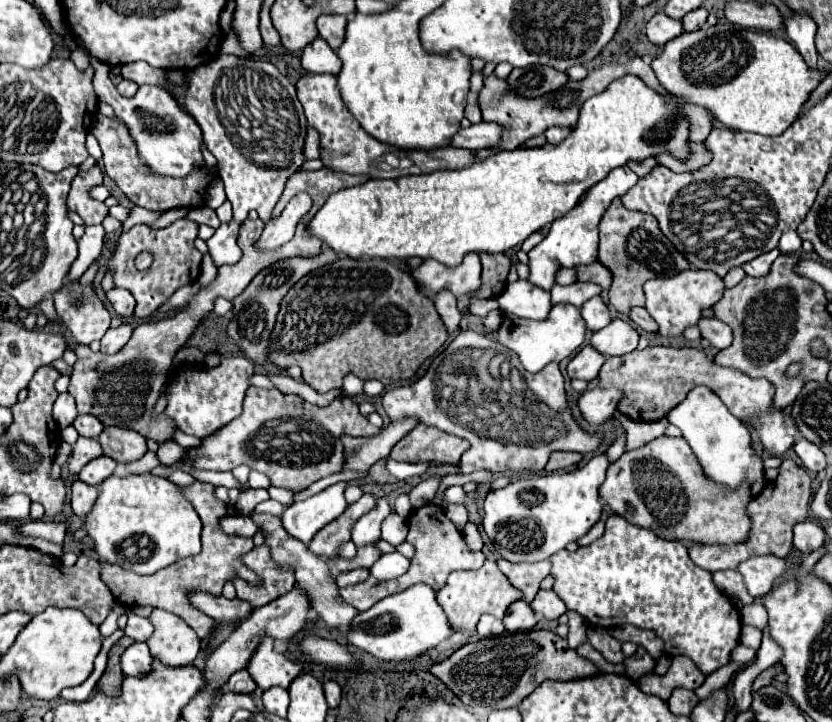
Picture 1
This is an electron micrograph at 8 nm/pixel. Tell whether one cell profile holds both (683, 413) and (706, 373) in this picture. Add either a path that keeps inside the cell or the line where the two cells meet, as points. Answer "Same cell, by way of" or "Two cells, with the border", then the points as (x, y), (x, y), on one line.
Two cells, with the border (666, 417), (668, 412), (671, 412), (680, 402), (686, 399), (688, 392), (692, 388), (702, 385), (715, 392), (730, 409), (730, 412), (743, 421)

